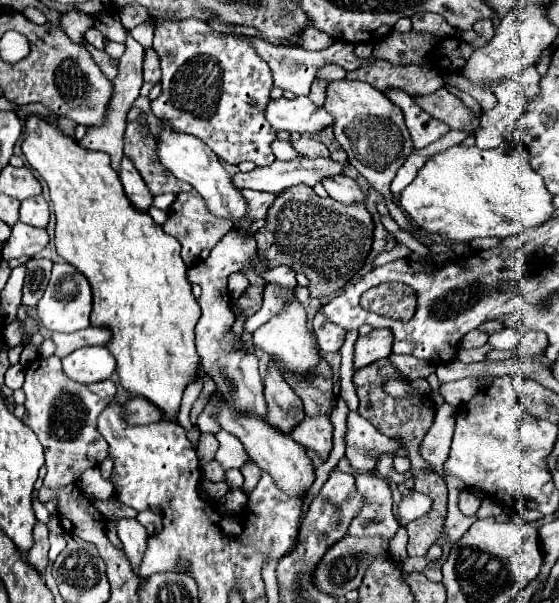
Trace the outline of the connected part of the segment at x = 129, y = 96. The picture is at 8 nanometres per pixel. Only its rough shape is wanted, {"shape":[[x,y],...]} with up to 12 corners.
{"shape":[[127,36],[105,122],[87,126],[85,150],[119,172],[127,112],[143,86],[143,46]]}

